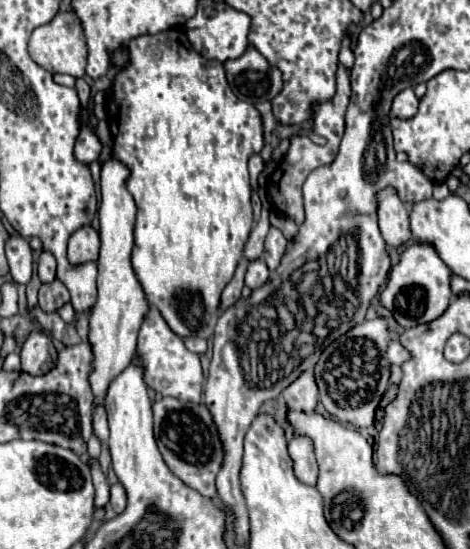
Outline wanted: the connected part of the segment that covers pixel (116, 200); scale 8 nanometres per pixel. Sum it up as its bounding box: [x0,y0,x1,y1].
[89,158,149,442]

